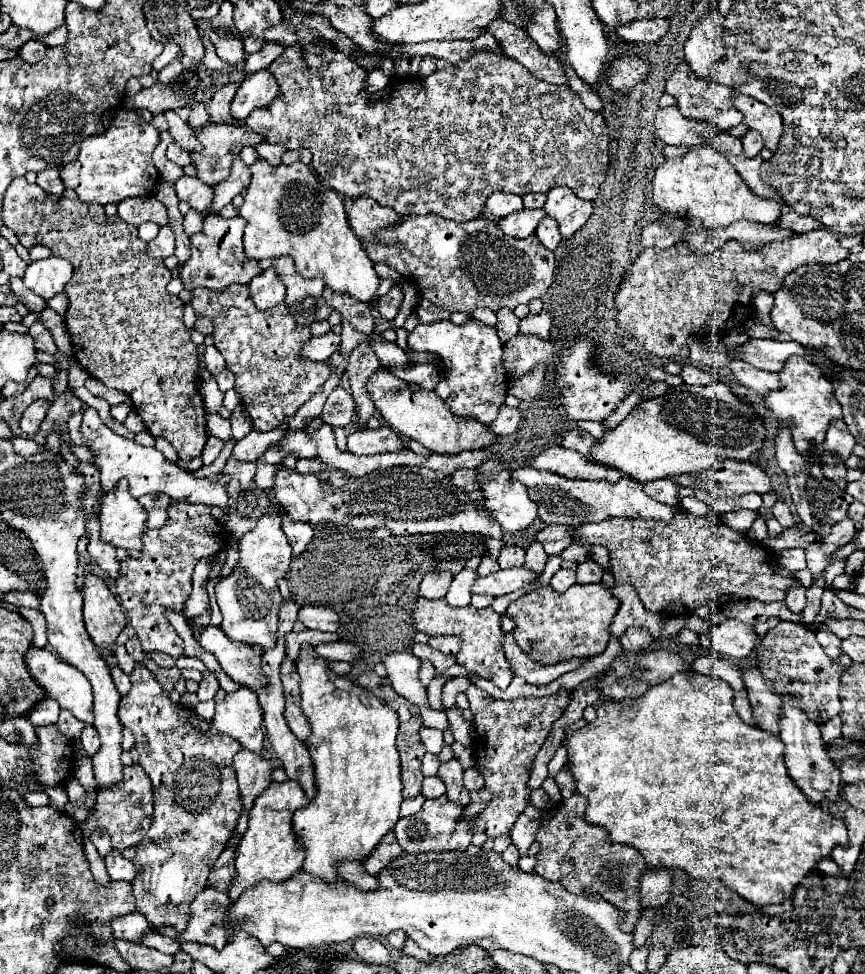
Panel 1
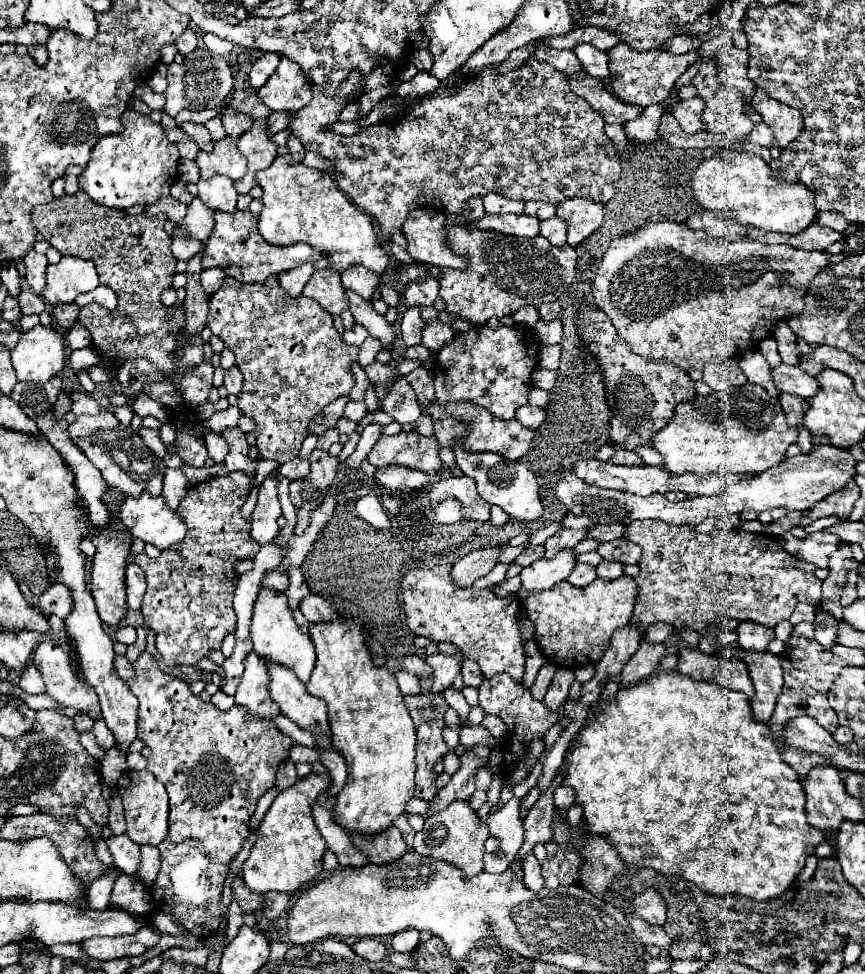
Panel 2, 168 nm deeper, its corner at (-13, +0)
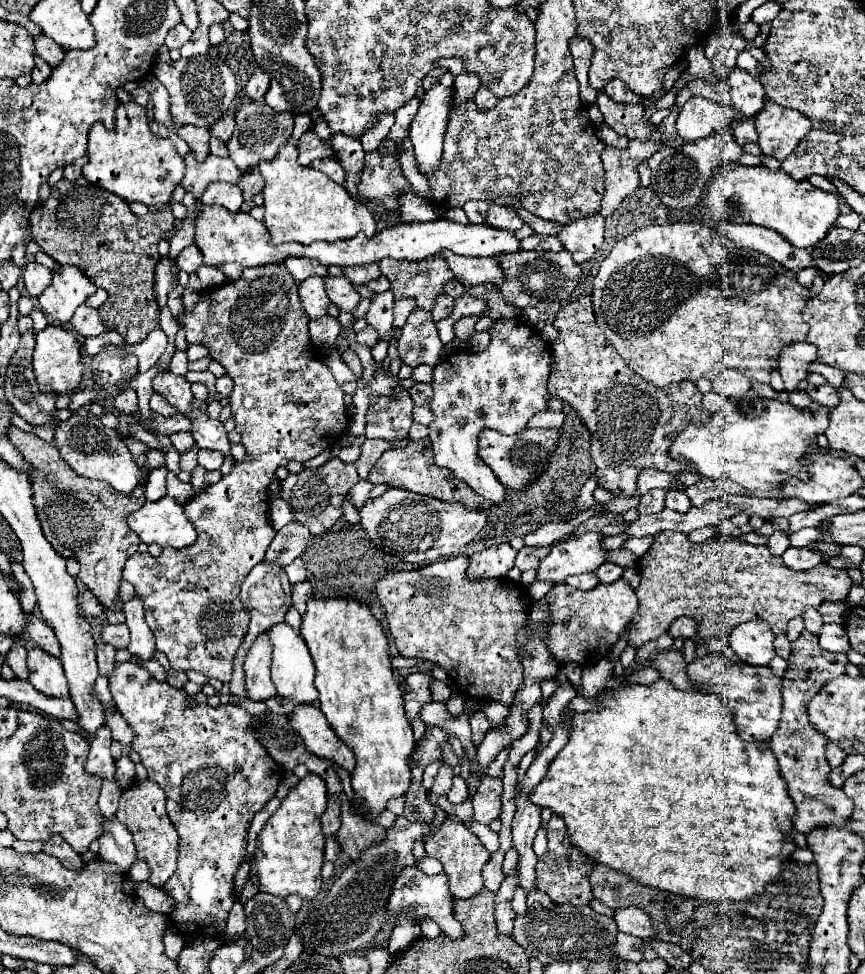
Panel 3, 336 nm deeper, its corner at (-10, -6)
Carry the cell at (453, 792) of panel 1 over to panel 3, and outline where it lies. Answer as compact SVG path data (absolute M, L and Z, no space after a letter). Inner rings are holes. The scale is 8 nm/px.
M489 775L481 777L481 783L479 783L475 795L471 797L477 823L487 825L491 819L499 817L499 813L501 813L501 793L503 793L501 779L495 779L495 777L489 777Z

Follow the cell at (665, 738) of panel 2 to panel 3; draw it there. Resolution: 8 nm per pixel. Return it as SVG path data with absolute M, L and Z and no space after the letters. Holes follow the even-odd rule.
M659 679L651 685L621 685L615 691L605 689L603 693L605 695L603 695L601 711L573 713L573 721L575 721L573 733L567 745L549 765L545 779L531 793L531 801L539 807L549 807L553 813L561 815L569 829L573 845L577 845L585 855L589 855L597 863L607 865L609 869L627 873L629 877L637 879L643 885L685 895L685 887L687 887L685 879L687 875L691 875L691 897L695 899L743 901L743 899L751 899L751 895L761 895L765 891L765 885L783 873L785 863L791 861L791 855L797 849L797 843L791 839L791 831L793 831L791 819L795 815L795 805L787 795L787 783L783 783L783 777L779 775L779 763L773 751L767 745L745 743L743 739L739 739L731 711L723 707L723 699L719 699L719 695L715 693L681 691L673 683L667 683L667 679ZM749 869L763 869L767 873L753 875Z

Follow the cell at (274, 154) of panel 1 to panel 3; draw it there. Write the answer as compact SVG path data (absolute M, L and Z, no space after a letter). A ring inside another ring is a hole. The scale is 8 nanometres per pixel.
M307 131L299 141L297 141L297 147L299 147L299 163L301 165L309 165L311 161L315 159L325 159L325 157L331 157L333 155L333 149L331 149L331 143L329 141L321 141L315 133Z

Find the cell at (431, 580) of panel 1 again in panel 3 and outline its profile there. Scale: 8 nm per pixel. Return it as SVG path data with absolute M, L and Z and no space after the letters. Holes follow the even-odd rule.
M495 545L491 549L485 549L481 553L475 553L469 557L467 567L467 579L493 579L493 577L505 577L505 573L513 567L517 551L509 545Z

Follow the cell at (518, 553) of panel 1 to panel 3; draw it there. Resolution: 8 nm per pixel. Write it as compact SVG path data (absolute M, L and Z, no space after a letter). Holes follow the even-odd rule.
M523 547L519 553L517 553L517 559L515 559L515 567L519 571L527 571L527 569L537 569L539 561L543 557L549 555L549 549L551 547L539 547L539 549L531 549L531 547Z

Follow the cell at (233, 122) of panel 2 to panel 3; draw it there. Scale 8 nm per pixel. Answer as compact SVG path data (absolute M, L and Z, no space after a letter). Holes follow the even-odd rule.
M227 115L227 117L219 119L219 121L211 127L211 135L219 137L223 143L227 143L227 141L231 139L233 127L235 127L235 117L233 117L233 115Z

